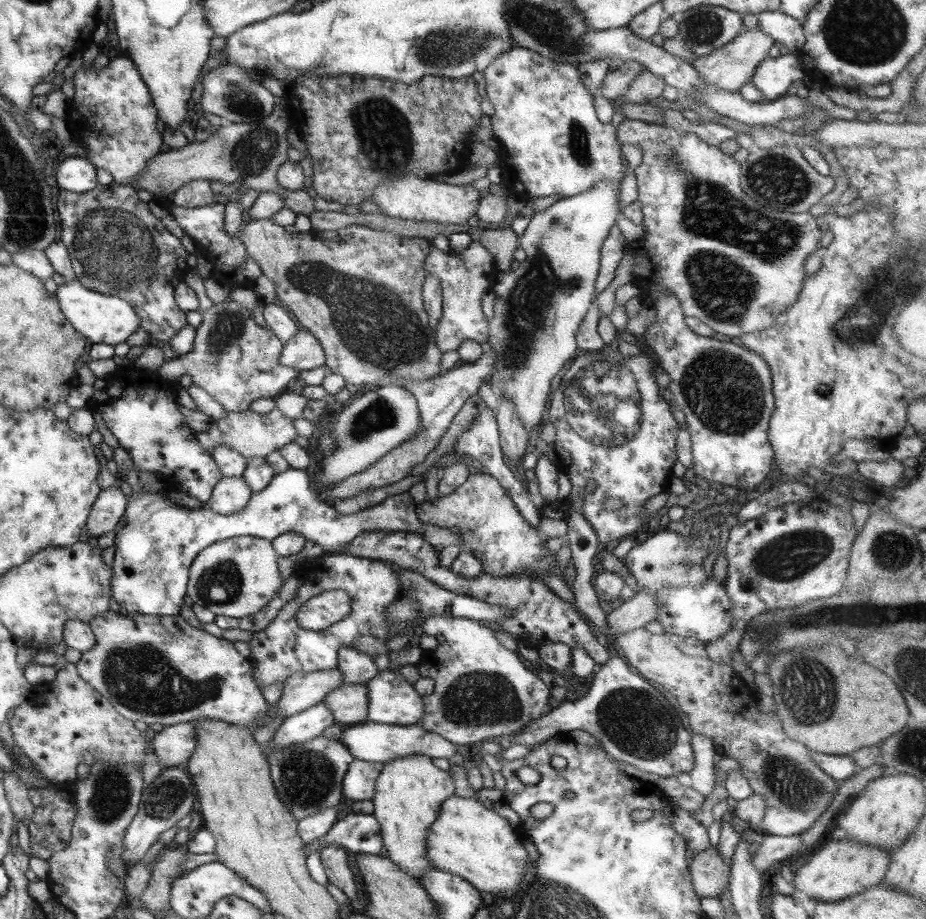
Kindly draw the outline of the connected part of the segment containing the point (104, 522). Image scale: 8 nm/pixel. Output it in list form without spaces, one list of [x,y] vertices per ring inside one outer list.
[[[115,485],[99,491],[87,515],[85,529],[88,536],[99,538],[112,531],[125,509],[126,501]]]

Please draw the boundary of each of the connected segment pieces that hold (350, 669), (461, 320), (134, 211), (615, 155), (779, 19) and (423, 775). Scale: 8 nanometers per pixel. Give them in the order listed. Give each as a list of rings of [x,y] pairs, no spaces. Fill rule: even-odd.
[[[351,644],[339,645],[337,650],[337,669],[341,672],[344,683],[366,683],[380,672],[374,660],[367,654],[355,650]]]
[[[470,243],[469,247],[461,252],[443,252],[431,245],[423,258],[424,274],[434,276],[440,286],[441,316],[434,333],[435,344],[441,354],[447,350],[455,350],[464,340],[474,340],[483,345],[488,340],[488,322],[481,312],[480,302],[485,291],[496,283],[497,271],[492,265],[489,253],[478,243]]]
[[[117,184],[111,185],[99,185],[89,190],[89,192],[85,192],[83,194],[73,194],[67,191],[59,190],[59,200],[53,203],[55,208],[55,215],[58,221],[58,228],[60,230],[59,233],[59,241],[65,246],[67,250],[71,269],[74,272],[74,279],[77,279],[85,288],[91,289],[93,292],[98,292],[99,294],[106,294],[107,296],[116,296],[121,300],[127,302],[127,304],[131,305],[131,308],[135,310],[135,314],[139,319],[139,328],[143,329],[148,333],[148,339],[150,343],[144,346],[141,354],[137,357],[134,363],[132,363],[130,371],[134,374],[140,373],[146,370],[155,370],[165,362],[165,350],[163,347],[167,346],[167,342],[170,342],[172,336],[183,326],[186,324],[186,314],[179,310],[177,303],[174,301],[174,288],[180,283],[184,282],[185,275],[190,272],[190,268],[185,266],[185,259],[187,259],[188,253],[185,252],[179,242],[179,239],[174,235],[171,235],[169,231],[163,227],[161,222],[155,218],[155,216],[151,215],[149,209],[147,209],[147,203],[142,202],[137,197],[137,191],[128,186],[121,186]]]
[[[513,46],[491,60],[482,73],[487,100],[493,105],[490,117],[493,138],[501,148],[497,169],[506,189],[515,190],[524,199],[551,195],[569,198],[587,192],[601,180],[621,182],[627,168],[621,155],[622,144],[617,141],[611,122],[602,125],[597,120],[593,109],[595,97],[579,80],[575,64],[547,60],[532,50]]]
[[[778,9],[758,13],[756,18],[757,28],[770,36],[775,43],[784,44],[790,52],[795,53],[804,45],[804,36],[800,27],[803,20],[795,20]]]
[[[411,753],[393,760],[387,761],[380,768],[379,774],[374,780],[374,793],[372,796],[373,812],[372,815],[377,819],[380,826],[382,845],[387,850],[388,858],[396,864],[405,874],[417,880],[421,878],[427,868],[433,868],[428,863],[424,855],[424,836],[428,826],[435,818],[440,802],[454,794],[454,780],[449,772],[440,770],[431,763],[431,759],[423,753]]]

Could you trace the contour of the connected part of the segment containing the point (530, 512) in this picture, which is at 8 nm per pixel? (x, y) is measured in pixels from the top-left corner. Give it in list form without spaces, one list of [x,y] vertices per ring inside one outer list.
[[[485,405],[484,409],[477,415],[477,418],[470,424],[468,430],[464,430],[455,441],[452,450],[455,452],[461,452],[461,454],[468,454],[471,458],[475,458],[481,466],[487,469],[487,472],[495,477],[495,480],[506,490],[506,495],[514,502],[517,512],[523,517],[523,520],[531,527],[537,528],[539,526],[539,519],[541,514],[535,509],[527,491],[523,489],[521,482],[515,479],[513,472],[507,468],[507,464],[503,462],[503,453],[500,449],[498,441],[498,428],[493,411],[490,411]]]

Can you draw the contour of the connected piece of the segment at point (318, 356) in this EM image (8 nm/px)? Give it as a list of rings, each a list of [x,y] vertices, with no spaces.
[[[298,330],[285,344],[278,356],[281,366],[294,368],[297,372],[324,364],[324,352],[318,340],[307,330]]]

